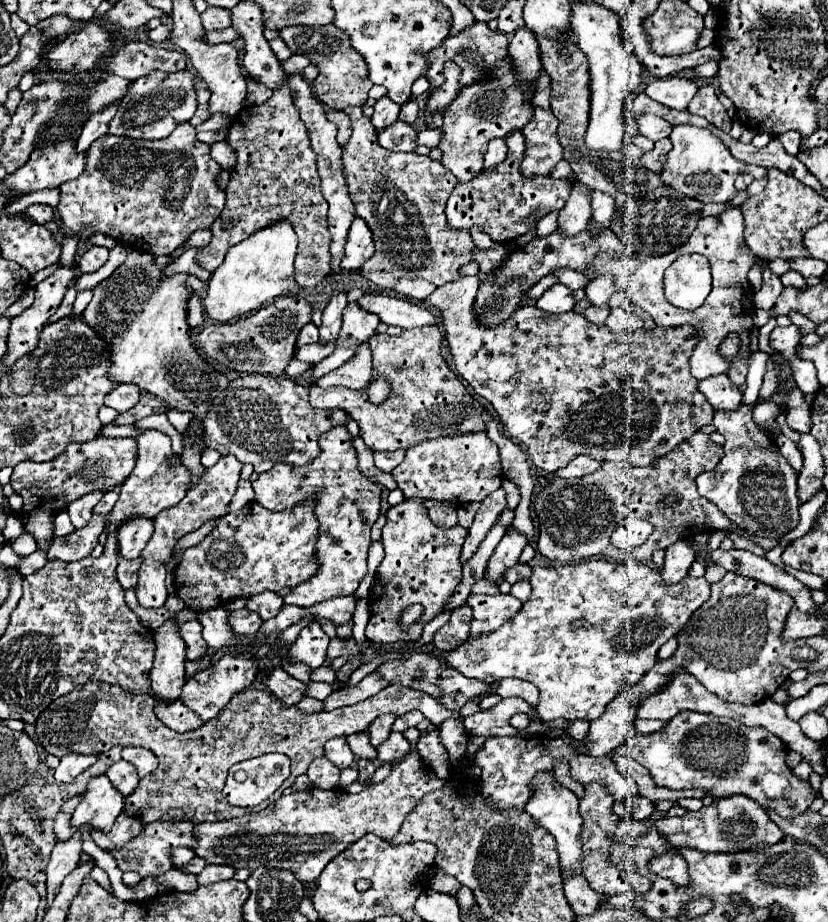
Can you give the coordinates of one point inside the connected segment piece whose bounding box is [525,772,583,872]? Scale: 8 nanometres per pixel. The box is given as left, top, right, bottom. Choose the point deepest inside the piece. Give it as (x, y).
(553, 807)

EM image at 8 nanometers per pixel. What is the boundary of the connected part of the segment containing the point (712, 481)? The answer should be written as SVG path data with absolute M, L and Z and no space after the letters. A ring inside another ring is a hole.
M741 406L733 412L717 410L713 426L725 436L725 456L711 470L697 476L697 490L711 500L735 526L761 538L781 538L799 524L797 472L781 456L771 436L763 434L753 418L751 408Z

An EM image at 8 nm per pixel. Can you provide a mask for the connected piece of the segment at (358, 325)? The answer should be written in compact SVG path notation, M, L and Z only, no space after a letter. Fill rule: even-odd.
M349 302L343 312L343 326L337 338L335 352L327 360L321 360L319 364L313 366L313 378L319 380L331 370L337 370L341 364L349 362L355 356L357 348L377 334L377 324L379 324L377 316L357 308L355 302Z

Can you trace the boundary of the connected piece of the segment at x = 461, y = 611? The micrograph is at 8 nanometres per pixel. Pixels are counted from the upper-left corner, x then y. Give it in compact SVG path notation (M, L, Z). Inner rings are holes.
M461 606L461 608L455 608L451 612L451 618L445 626L441 626L435 636L433 636L433 646L437 650L453 650L457 648L459 644L463 644L465 638L469 638L469 624L471 624L471 606Z

